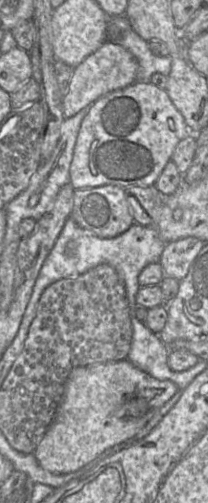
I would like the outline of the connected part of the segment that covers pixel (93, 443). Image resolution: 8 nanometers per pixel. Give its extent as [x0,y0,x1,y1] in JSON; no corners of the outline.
[34,359,178,473]

